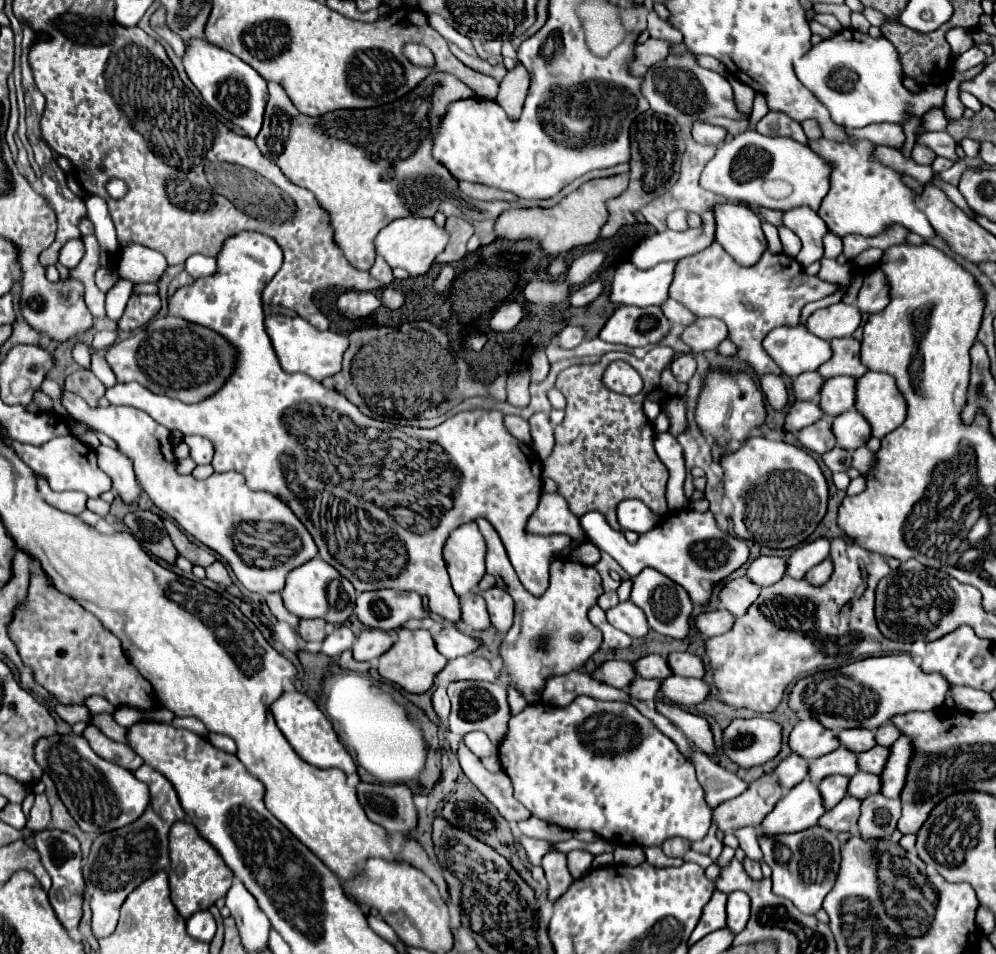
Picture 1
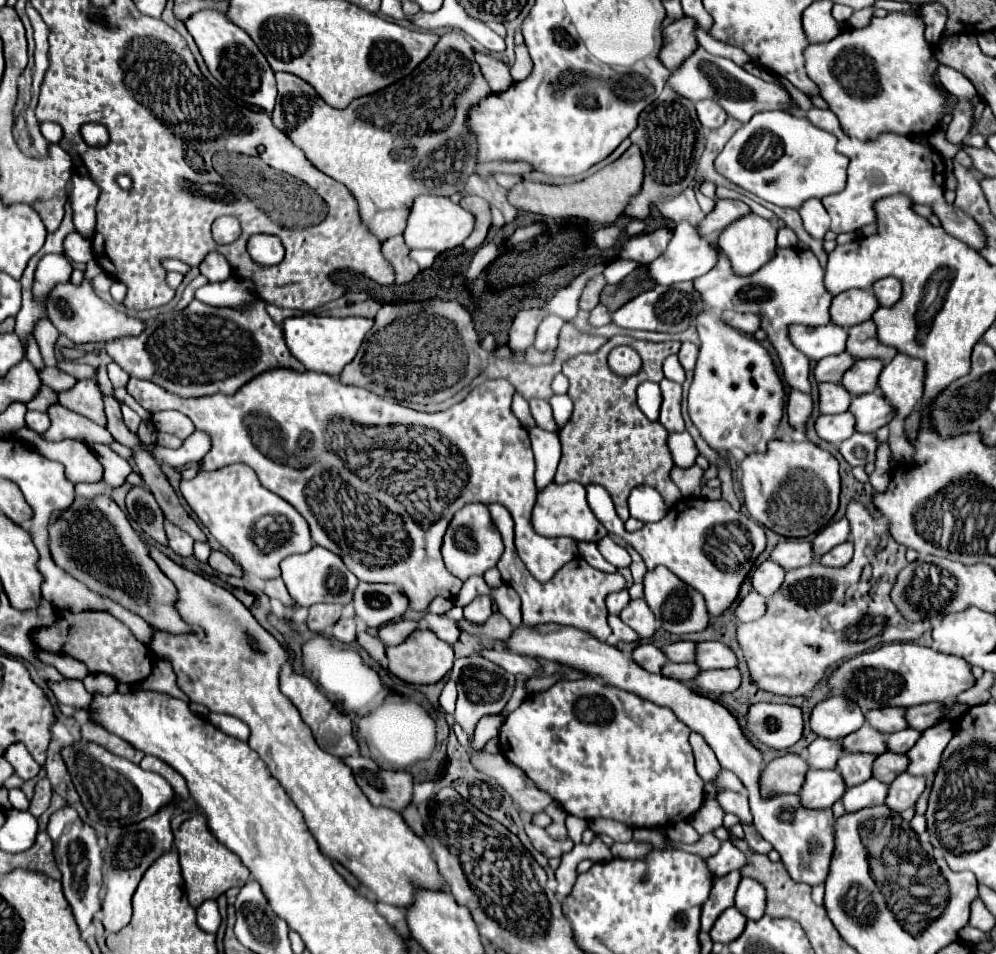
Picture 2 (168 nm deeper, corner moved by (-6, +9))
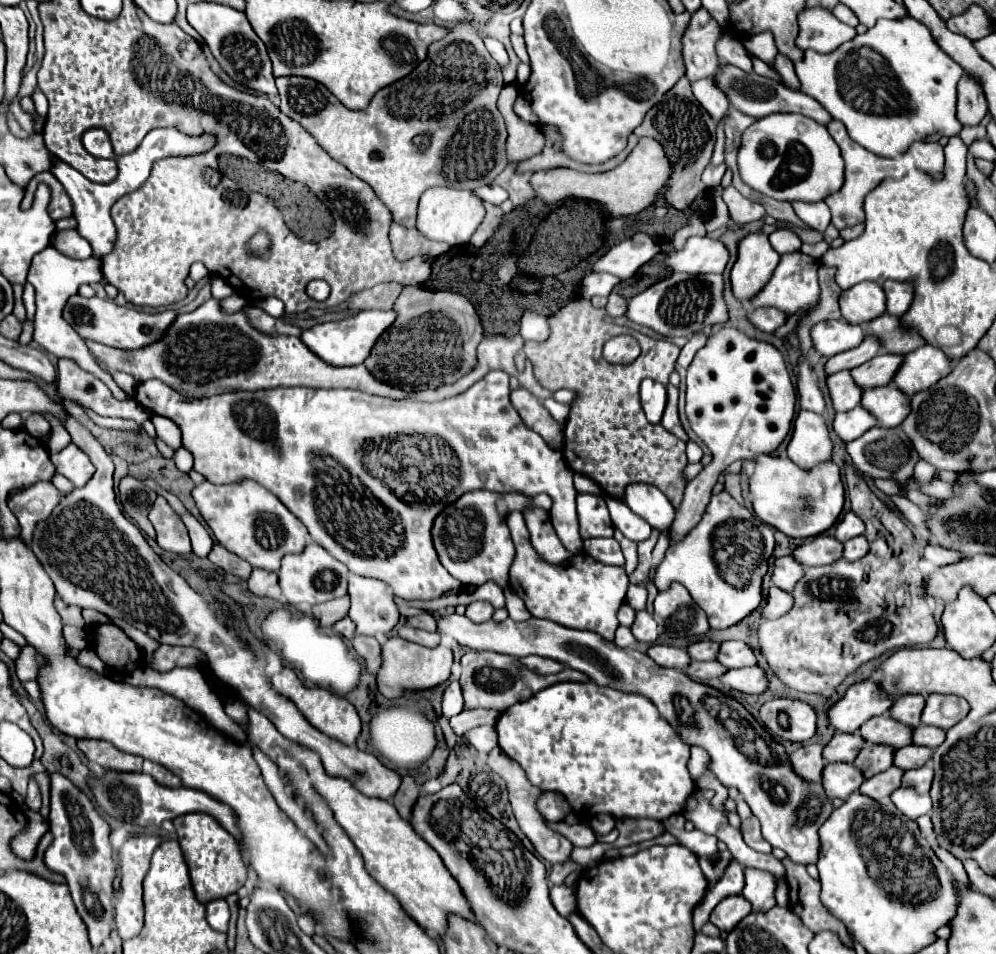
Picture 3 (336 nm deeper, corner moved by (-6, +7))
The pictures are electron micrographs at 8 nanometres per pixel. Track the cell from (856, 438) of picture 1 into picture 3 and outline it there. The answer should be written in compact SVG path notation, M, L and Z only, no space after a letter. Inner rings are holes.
M886 385L880 389L864 389L860 405L870 411L880 427L896 427L910 413L910 403L904 393L894 389L894 385Z

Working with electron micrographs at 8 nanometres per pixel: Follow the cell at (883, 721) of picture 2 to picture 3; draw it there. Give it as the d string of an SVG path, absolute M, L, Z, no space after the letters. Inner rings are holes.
M902 695L894 701L890 707L890 717L896 721L902 721L904 725L910 725L916 729L920 725L920 713L924 709L924 697L922 695Z

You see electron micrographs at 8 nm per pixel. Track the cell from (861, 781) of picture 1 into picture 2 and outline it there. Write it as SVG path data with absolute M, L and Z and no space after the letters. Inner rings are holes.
M886 751L882 755L878 755L878 759L874 761L874 777L882 779L884 783L892 783L900 773L904 773L908 769L908 755L906 753L892 753Z

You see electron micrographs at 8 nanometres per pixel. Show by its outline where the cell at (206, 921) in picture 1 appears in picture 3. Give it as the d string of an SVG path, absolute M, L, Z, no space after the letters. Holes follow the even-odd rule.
M214 899L214 901L206 903L206 921L212 929L226 933L228 919L230 919L230 911L228 911L228 905L224 899Z

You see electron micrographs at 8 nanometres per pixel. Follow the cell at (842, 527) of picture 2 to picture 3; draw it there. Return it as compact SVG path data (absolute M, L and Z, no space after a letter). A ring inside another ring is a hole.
M852 511L846 513L844 519L834 527L834 537L838 541L842 541L842 543L848 541L848 539L852 539L852 537L858 537L862 533L864 533L864 523Z

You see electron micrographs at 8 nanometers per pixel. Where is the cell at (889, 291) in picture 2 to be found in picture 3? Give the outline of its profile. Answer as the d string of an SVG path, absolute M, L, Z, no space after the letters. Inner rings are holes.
M884 281L882 289L886 293L886 311L890 315L904 315L914 299L914 291L910 283L898 283L898 281Z

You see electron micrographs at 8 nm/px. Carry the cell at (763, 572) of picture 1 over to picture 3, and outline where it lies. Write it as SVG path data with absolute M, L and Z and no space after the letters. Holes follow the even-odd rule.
M816 535L798 545L792 551L792 557L804 567L830 565L842 557L842 543L836 541L832 535Z

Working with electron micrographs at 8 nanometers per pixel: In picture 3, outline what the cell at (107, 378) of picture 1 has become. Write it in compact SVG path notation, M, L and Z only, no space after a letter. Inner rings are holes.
M116 371L112 377L114 377L114 381L116 381L116 383L118 383L118 385L128 393L128 395L134 395L134 393L136 393L136 385L138 385L138 383L136 383L136 379L130 377L128 373Z

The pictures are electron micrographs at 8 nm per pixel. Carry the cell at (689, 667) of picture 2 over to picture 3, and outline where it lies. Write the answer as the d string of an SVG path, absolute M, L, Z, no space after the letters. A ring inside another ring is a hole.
M692 661L686 669L686 675L694 681L704 681L710 677L720 677L722 673L726 673L726 669L718 663L718 661Z

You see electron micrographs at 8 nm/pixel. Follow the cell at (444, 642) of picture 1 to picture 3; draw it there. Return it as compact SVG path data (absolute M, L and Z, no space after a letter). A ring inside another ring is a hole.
M420 613L416 617L408 617L408 623L418 627L418 629L424 629L424 631L438 633L438 623L436 623L436 619L430 613Z

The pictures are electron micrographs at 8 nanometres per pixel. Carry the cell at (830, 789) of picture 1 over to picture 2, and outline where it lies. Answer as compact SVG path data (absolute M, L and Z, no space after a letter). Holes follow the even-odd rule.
M844 753L838 761L838 771L846 779L846 785L854 787L862 781L868 781L872 777L874 759L874 753Z

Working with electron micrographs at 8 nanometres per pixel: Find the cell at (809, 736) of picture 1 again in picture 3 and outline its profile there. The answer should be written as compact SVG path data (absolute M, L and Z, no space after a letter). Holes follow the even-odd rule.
M876 681L854 683L846 695L828 709L830 725L840 733L856 733L862 723L876 715L884 715L894 703Z

